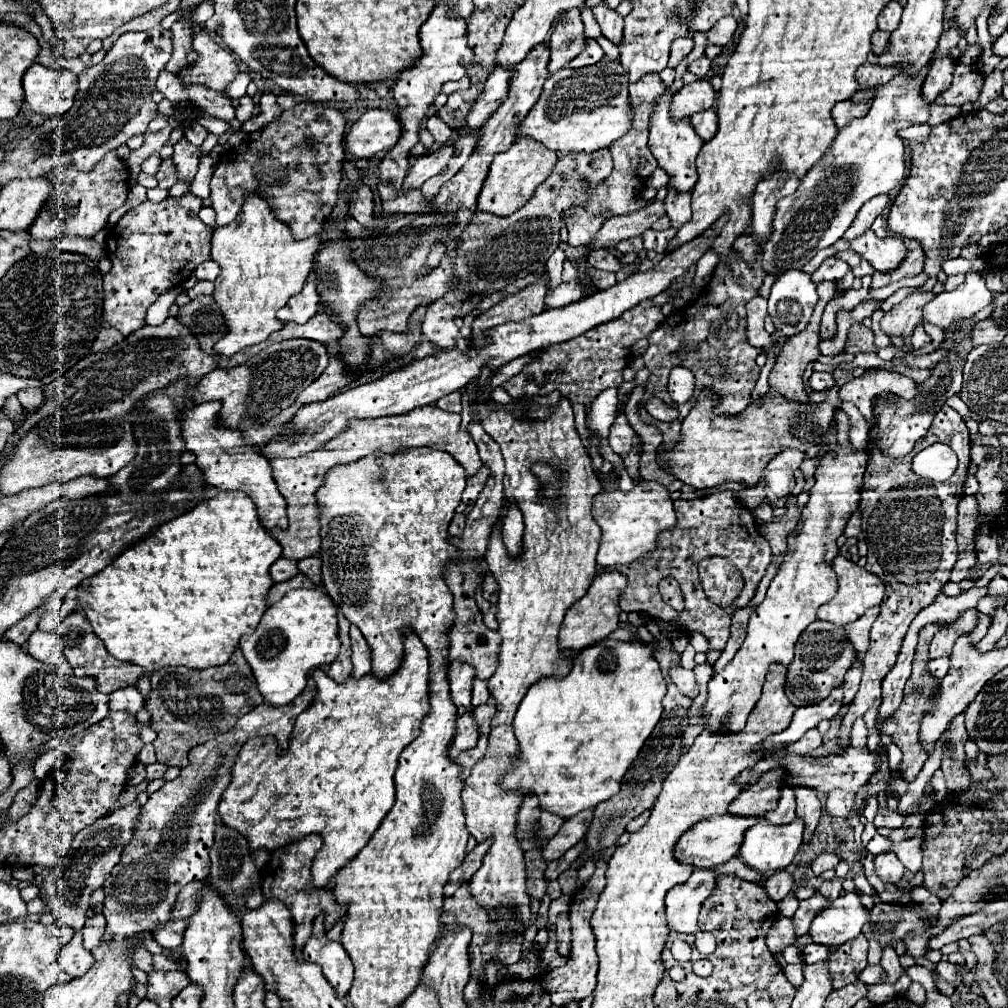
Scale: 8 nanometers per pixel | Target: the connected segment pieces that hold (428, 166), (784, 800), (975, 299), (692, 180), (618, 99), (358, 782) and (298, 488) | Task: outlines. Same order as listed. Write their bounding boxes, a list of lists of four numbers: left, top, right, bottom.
[[403,145,455,189],[763,787,795,825],[923,273,991,329],[649,87,703,191],[519,57,633,153],[219,631,429,887],[271,405,481,561]]

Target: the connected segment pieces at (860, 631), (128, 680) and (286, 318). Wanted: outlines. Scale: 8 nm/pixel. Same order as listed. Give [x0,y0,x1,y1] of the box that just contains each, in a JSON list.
[[843,607,879,655],[57,611,143,693],[279,279,319,323]]

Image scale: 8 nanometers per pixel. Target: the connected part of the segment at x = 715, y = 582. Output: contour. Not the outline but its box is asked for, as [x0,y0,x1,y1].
[699,557,745,609]

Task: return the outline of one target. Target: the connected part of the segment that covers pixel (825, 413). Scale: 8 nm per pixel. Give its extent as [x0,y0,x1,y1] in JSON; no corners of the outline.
[665,387,839,489]

